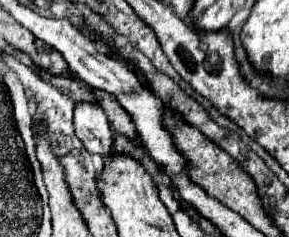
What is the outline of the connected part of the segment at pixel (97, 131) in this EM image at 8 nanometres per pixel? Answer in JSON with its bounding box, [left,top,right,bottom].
[75,103,113,157]

